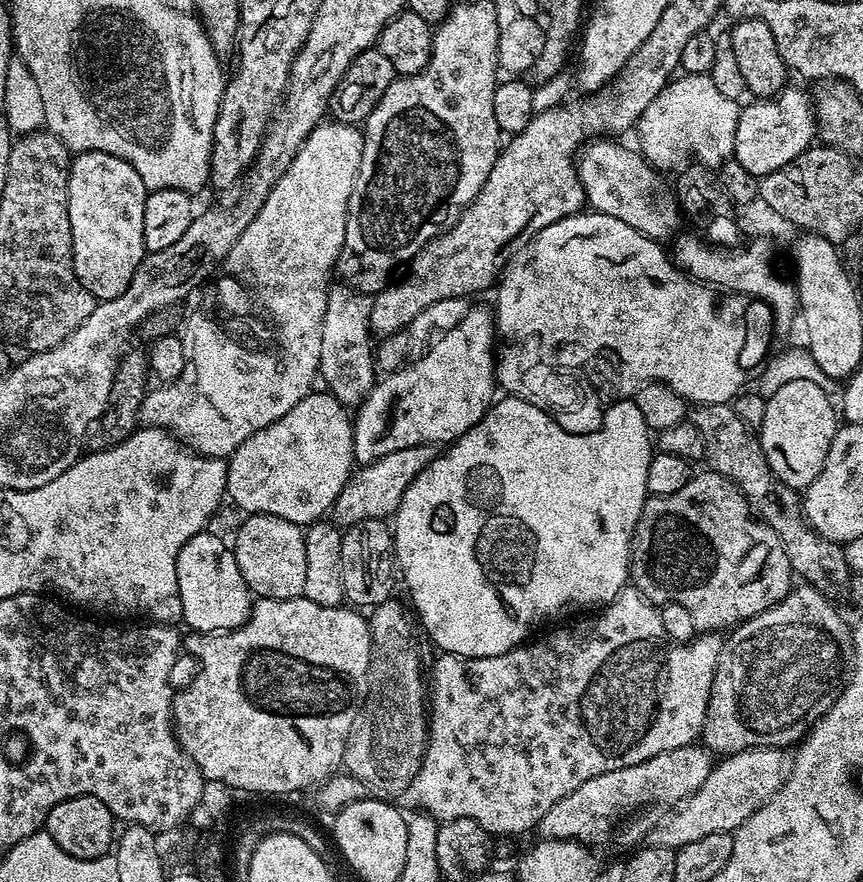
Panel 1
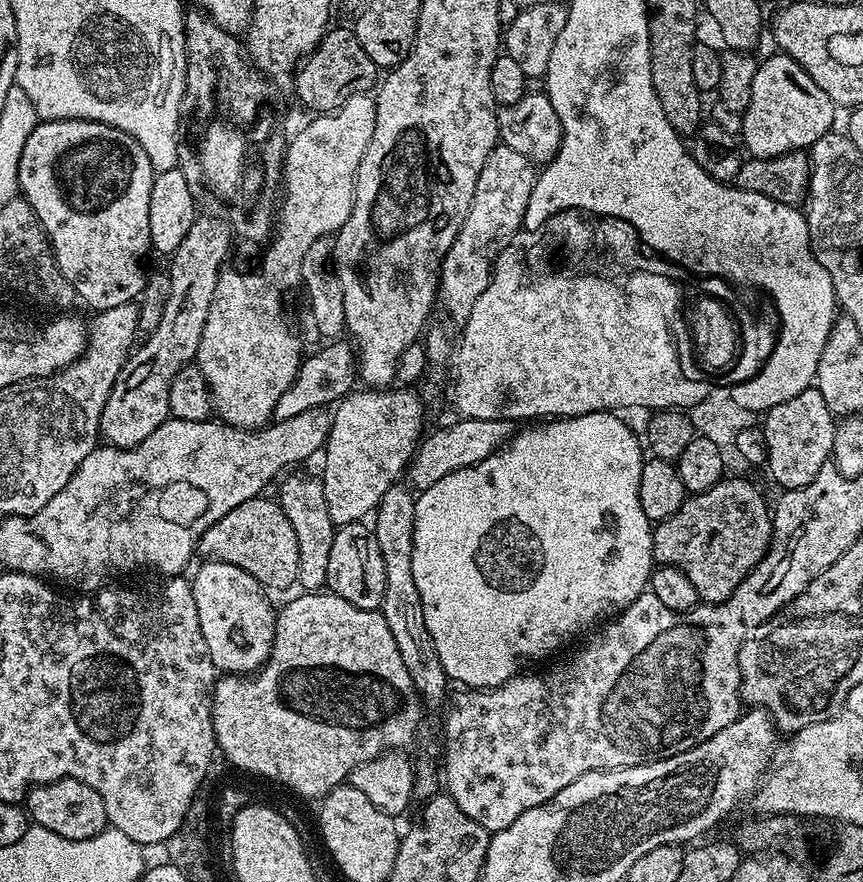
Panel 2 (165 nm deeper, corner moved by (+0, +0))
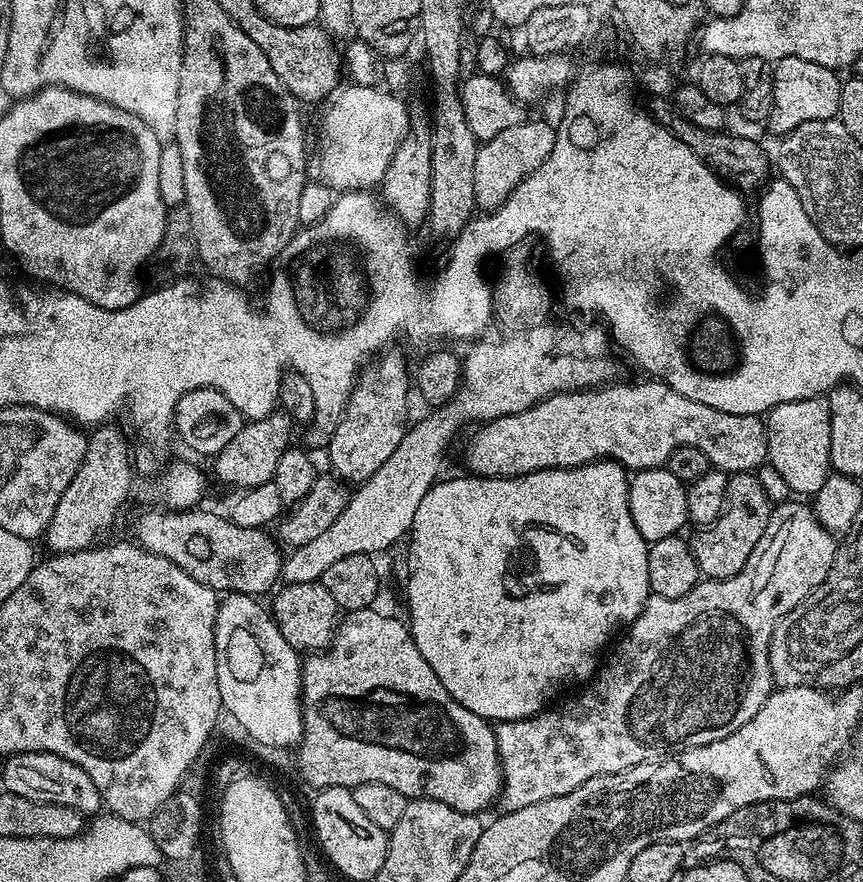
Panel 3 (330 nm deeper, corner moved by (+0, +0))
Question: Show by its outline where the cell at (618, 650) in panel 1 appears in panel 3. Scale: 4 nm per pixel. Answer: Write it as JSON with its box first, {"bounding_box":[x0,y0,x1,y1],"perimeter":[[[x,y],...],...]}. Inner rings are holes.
{"bounding_box":[495,498,838,812],"perimeter":[[[789,498],[784,503],[773,507],[766,530],[762,534],[758,546],[754,546],[754,554],[750,554],[746,566],[742,566],[742,570],[738,574],[725,580],[701,579],[700,583],[694,586],[694,590],[690,590],[690,594],[682,594],[682,598],[662,598],[661,596],[649,595],[648,601],[644,603],[642,614],[638,614],[635,622],[629,624],[623,635],[615,641],[614,647],[607,653],[606,659],[596,669],[596,675],[581,687],[584,689],[573,700],[568,700],[565,704],[557,703],[525,720],[501,720],[495,725],[500,767],[504,774],[504,783],[498,797],[499,807],[502,806],[501,809],[504,812],[522,810],[522,806],[534,806],[538,802],[546,802],[550,798],[570,794],[570,790],[578,790],[578,786],[582,786],[582,782],[590,782],[590,778],[618,774],[639,764],[652,764],[655,760],[674,756],[678,752],[684,752],[687,748],[718,742],[722,738],[734,734],[734,730],[746,726],[746,722],[750,722],[754,718],[754,714],[758,714],[758,710],[762,710],[766,698],[774,690],[774,681],[770,670],[770,654],[768,653],[774,630],[783,616],[790,614],[790,610],[794,610],[794,606],[798,606],[804,601],[828,577],[828,572],[836,560],[838,551],[836,540],[837,537],[833,533],[827,532],[820,525],[811,503]]]}

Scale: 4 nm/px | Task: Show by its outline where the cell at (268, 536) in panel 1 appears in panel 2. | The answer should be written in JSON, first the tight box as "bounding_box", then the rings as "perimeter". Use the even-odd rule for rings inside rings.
{"bounding_box":[198,494,298,589],"perimeter":[[[264,494],[255,496],[242,502],[242,506],[234,506],[230,514],[222,514],[222,518],[202,534],[198,552],[201,557],[230,562],[230,566],[246,570],[246,574],[253,576],[265,589],[288,588],[297,583],[298,538],[280,503],[266,497]]]}

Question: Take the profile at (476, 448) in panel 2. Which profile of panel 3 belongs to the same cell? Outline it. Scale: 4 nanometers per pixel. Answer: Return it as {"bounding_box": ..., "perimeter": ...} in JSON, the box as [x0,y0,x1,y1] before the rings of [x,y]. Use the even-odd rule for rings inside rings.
{"bounding_box":[464,378,768,476],"perimeter":[[[655,378],[645,379],[645,384],[620,384],[621,382],[612,382],[607,386],[598,388],[585,388],[578,392],[553,392],[544,400],[539,400],[534,406],[522,410],[518,414],[510,414],[502,418],[485,420],[479,425],[480,428],[468,440],[468,445],[464,448],[464,464],[469,473],[473,476],[525,476],[538,470],[547,468],[577,468],[583,464],[595,464],[597,460],[616,460],[626,470],[639,470],[641,468],[662,468],[667,465],[670,454],[682,446],[694,446],[706,454],[709,465],[713,468],[720,469],[721,472],[735,474],[738,472],[757,471],[756,467],[762,465],[768,459],[768,429],[765,421],[760,416],[747,416],[746,414],[726,414],[726,410],[713,410],[712,407],[706,406],[703,402],[694,402],[684,395],[678,394],[669,384]]]}

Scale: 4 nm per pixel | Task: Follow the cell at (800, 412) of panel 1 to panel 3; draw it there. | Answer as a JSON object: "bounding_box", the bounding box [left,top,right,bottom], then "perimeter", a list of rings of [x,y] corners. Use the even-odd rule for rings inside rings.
{"bounding_box":[766,396,830,498],"perimeter":[[[824,396],[782,402],[766,416],[768,459],[771,471],[786,481],[789,493],[800,498],[815,497],[830,475],[830,406]]]}

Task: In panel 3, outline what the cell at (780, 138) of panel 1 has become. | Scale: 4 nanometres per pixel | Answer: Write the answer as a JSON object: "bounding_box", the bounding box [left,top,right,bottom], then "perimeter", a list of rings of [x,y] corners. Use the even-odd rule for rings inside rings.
{"bounding_box":[766,58,841,134],"perimeter":[[[782,58],[772,69],[774,104],[766,121],[769,133],[783,134],[802,126],[802,122],[834,120],[840,114],[841,77],[833,69],[806,62],[806,58]]]}

